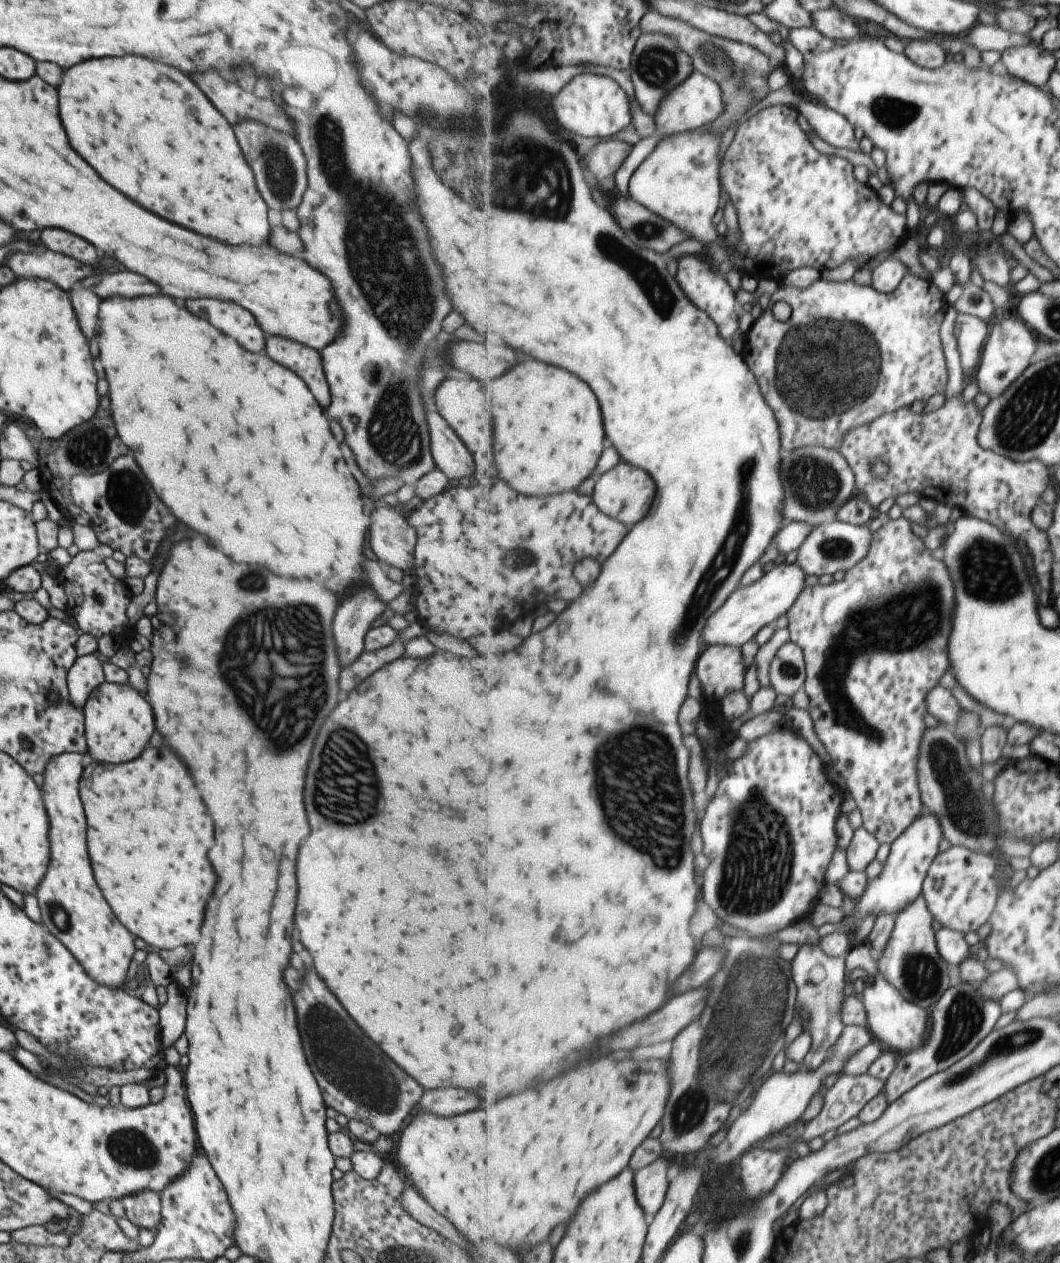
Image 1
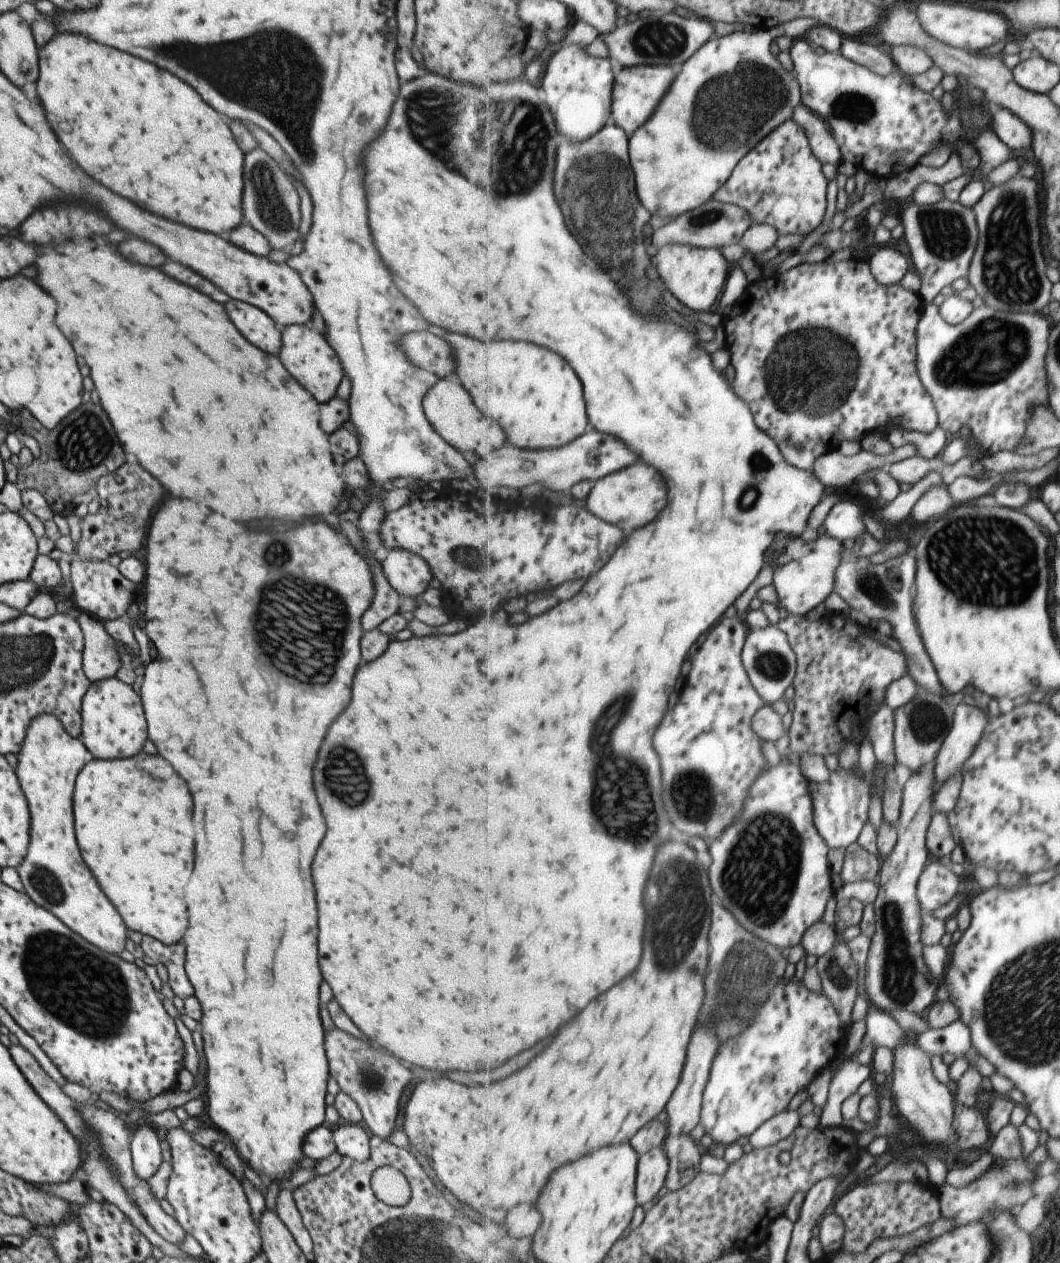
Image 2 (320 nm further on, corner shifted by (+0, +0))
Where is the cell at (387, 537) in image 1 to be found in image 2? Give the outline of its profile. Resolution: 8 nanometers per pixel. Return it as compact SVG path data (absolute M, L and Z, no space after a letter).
M402 549L384 551L381 556L383 576L400 598L419 598L428 588L432 574L419 556Z

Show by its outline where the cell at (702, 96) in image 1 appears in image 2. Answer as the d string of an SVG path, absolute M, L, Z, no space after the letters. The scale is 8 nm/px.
M637 66L637 68L622 68L615 76L613 88L613 116L612 119L625 132L637 132L643 124L647 124L659 104L665 100L671 84L675 82L677 73L669 66Z

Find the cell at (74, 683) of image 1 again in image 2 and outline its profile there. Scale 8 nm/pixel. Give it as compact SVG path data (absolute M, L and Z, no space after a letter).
M80 613L77 624L83 640L81 668L85 678L90 683L98 683L114 677L121 667L117 654L120 643L103 630L101 621L89 614Z

